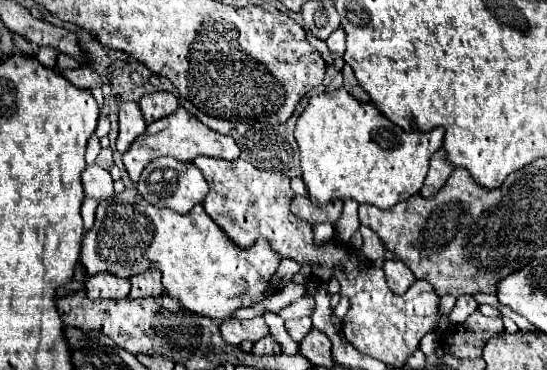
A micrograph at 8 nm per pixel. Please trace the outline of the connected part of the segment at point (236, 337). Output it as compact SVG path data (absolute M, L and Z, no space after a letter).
M256 316L252 320L236 320L236 318L226 318L222 320L220 324L220 332L222 332L222 338L228 342L228 344L234 344L238 346L240 342L244 340L260 340L262 336L268 334L268 328L266 328L266 322Z

